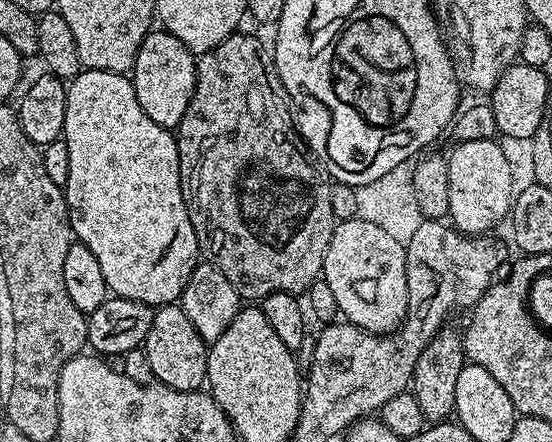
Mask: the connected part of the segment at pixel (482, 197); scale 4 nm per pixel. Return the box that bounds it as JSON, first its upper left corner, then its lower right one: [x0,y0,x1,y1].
[448,139,516,235]

